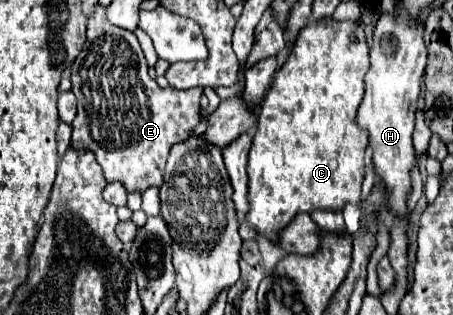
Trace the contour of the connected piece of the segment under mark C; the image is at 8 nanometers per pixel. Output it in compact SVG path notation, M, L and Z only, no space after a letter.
M326 18L326 20L314 20L310 24L306 24L306 28L302 28L302 32L298 32L298 40L294 40L290 54L286 58L286 62L276 70L274 82L270 86L270 90L266 92L266 98L258 110L258 130L254 134L252 140L252 148L250 148L250 156L248 156L248 200L250 200L250 212L246 216L246 222L250 226L254 226L260 234L268 236L272 242L276 242L278 232L290 224L290 220L298 214L298 212L312 212L312 210L342 210L348 202L360 202L360 186L364 180L364 152L366 152L366 132L362 132L362 128L358 128L356 122L356 112L358 112L358 104L362 102L364 96L364 74L368 72L368 44L366 44L366 36L364 36L364 24L362 20L344 20L344 22L336 22L334 18Z

